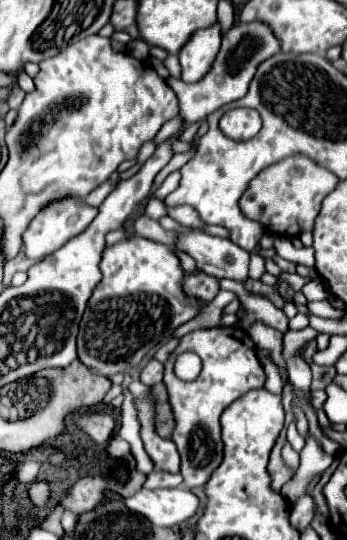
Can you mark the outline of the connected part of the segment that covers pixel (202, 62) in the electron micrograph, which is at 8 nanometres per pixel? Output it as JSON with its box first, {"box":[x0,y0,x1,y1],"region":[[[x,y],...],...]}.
{"box":[179,25,221,83],"region":[[[221,25],[205,27],[203,31],[195,31],[191,39],[181,47],[179,59],[183,67],[183,81],[195,83],[199,81],[213,65],[221,47]]]}

